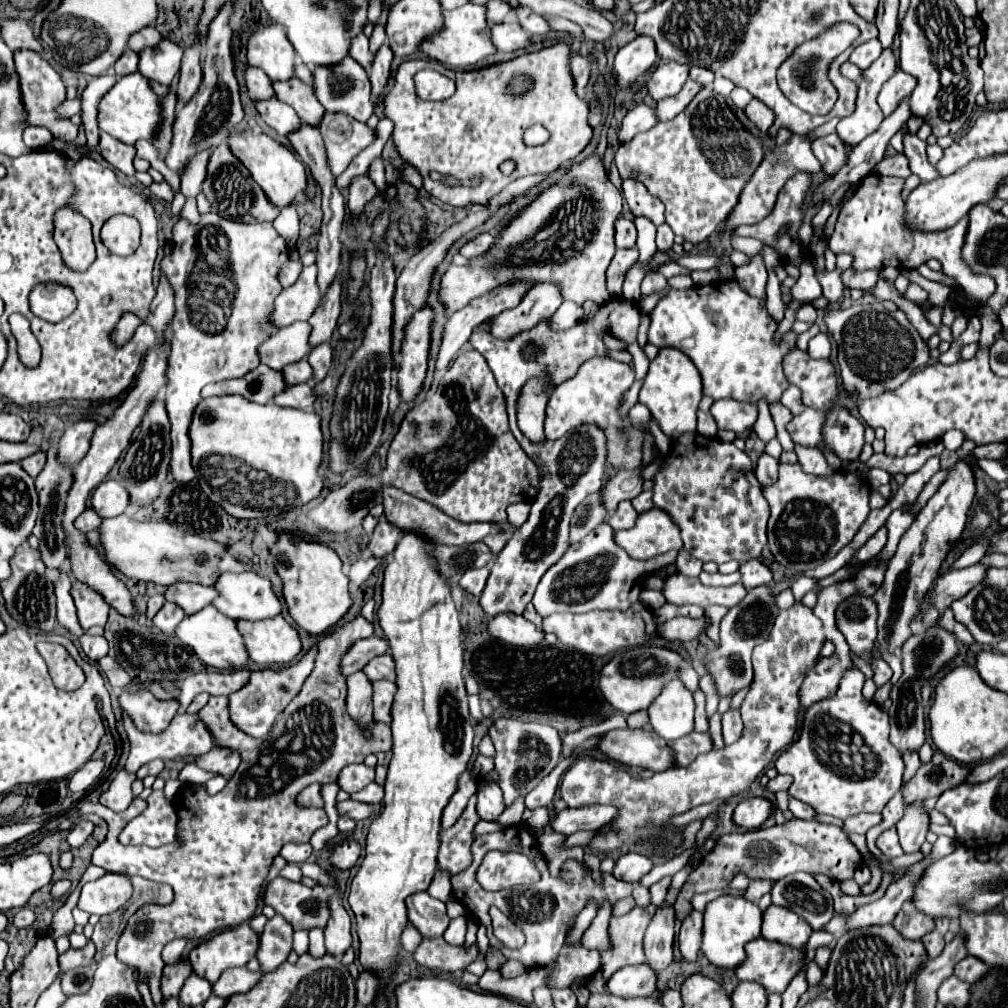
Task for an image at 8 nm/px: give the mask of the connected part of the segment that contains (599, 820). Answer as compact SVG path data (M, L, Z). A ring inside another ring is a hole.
M591 805L591 807L581 807L581 809L563 809L551 823L549 827L555 833L571 835L575 831L589 831L589 829L599 829L601 825L607 825L613 817L617 815L617 809L611 805Z

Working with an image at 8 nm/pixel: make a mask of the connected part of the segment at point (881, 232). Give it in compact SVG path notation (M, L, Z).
M871 173L865 177L853 199L845 205L843 213L839 213L839 223L835 227L835 237L829 239L829 247L835 255L849 253L853 255L853 269L865 271L865 269L883 269L887 265L897 269L917 269L931 257L935 257L941 265L945 275L957 279L961 289L969 293L975 301L985 301L995 291L995 281L985 275L975 275L965 261L961 259L961 247L965 243L967 233L967 219L955 223L953 227L937 233L911 233L903 225L903 183L901 177L881 177Z

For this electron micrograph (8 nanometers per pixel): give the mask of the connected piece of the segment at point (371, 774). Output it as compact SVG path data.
M359 763L359 765L347 765L341 771L337 783L339 783L339 787L343 791L355 793L355 791L367 787L373 779L375 779L375 769L373 767L367 767L365 763Z

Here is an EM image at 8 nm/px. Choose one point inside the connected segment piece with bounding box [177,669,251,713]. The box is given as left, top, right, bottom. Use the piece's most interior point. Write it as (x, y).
(215, 682)

